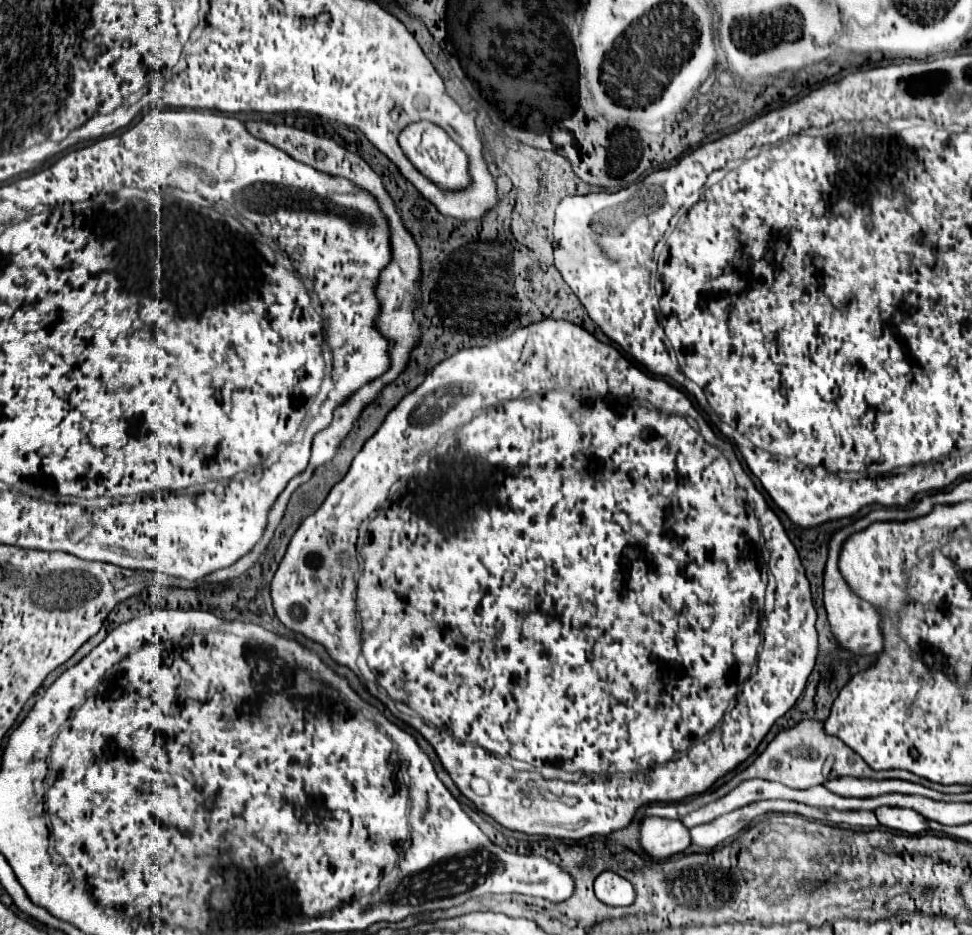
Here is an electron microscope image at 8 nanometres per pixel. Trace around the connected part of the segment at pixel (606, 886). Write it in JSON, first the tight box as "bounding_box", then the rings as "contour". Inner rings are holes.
{"bounding_box":[595,871,635,905],"contour":[[[603,871],[595,879],[595,895],[607,905],[631,905],[635,901],[635,885],[615,871]],[[627,889],[631,893],[629,901]]]}

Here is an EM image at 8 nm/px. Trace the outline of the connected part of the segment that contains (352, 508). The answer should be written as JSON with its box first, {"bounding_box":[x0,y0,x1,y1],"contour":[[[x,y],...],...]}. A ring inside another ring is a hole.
{"bounding_box":[271,319,817,841],"contour":[[[543,319],[543,321],[537,321],[537,323],[531,323],[531,325],[527,325],[527,327],[521,327],[521,329],[517,329],[517,331],[513,331],[513,333],[511,333],[511,335],[509,335],[509,337],[503,337],[503,339],[499,339],[499,341],[493,341],[493,343],[489,343],[489,345],[485,345],[485,347],[471,347],[471,349],[463,349],[463,351],[459,351],[459,353],[455,353],[455,355],[451,355],[451,357],[447,357],[447,359],[445,359],[445,361],[441,361],[441,363],[439,363],[439,365],[435,365],[435,367],[433,367],[433,371],[431,371],[431,373],[429,373],[429,375],[427,375],[427,377],[425,377],[425,381],[423,381],[423,383],[421,383],[421,385],[419,385],[419,387],[417,387],[417,389],[415,389],[415,391],[413,391],[413,393],[409,393],[409,395],[405,395],[405,397],[403,397],[403,399],[401,399],[401,403],[399,403],[399,405],[397,405],[397,407],[395,407],[395,409],[393,409],[393,411],[389,411],[389,415],[387,415],[387,417],[385,417],[385,421],[383,421],[383,423],[381,423],[381,427],[379,427],[379,431],[377,431],[377,433],[375,433],[375,435],[373,435],[373,437],[371,437],[371,439],[369,439],[369,441],[367,441],[367,443],[365,443],[365,445],[363,445],[363,449],[361,449],[361,451],[359,451],[359,453],[357,453],[357,457],[355,457],[355,459],[353,459],[353,463],[351,463],[351,469],[349,469],[349,471],[347,471],[347,475],[345,475],[345,477],[343,477],[343,481],[339,481],[339,483],[337,483],[337,485],[335,485],[335,487],[333,487],[333,489],[331,489],[331,491],[329,491],[329,495],[327,495],[327,499],[325,499],[325,501],[323,501],[323,505],[321,505],[321,507],[319,507],[319,509],[317,509],[317,511],[315,511],[315,513],[313,513],[313,515],[309,515],[309,517],[307,517],[307,519],[305,519],[305,521],[303,521],[303,523],[301,523],[301,525],[299,525],[299,529],[297,529],[297,531],[295,531],[295,535],[293,535],[293,539],[291,539],[291,543],[289,543],[289,547],[287,547],[287,553],[285,553],[285,557],[283,557],[283,561],[281,561],[281,563],[279,563],[279,569],[277,569],[277,573],[275,573],[275,577],[273,577],[273,581],[271,581],[271,599],[273,599],[273,607],[275,607],[275,613],[277,613],[277,617],[279,617],[279,619],[281,619],[281,623],[283,623],[283,625],[285,625],[285,627],[287,627],[287,629],[291,629],[291,631],[295,631],[295,633],[303,633],[303,635],[305,635],[305,637],[309,637],[309,639],[313,639],[313,641],[317,641],[317,643],[321,643],[321,645],[325,645],[325,647],[327,647],[327,651],[329,651],[329,655],[331,655],[331,657],[333,657],[333,659],[335,659],[335,661],[337,661],[337,663],[341,663],[341,665],[347,665],[347,667],[349,667],[349,669],[355,669],[355,671],[357,671],[357,657],[359,657],[359,653],[361,653],[361,638],[362,638],[362,646],[363,646],[363,655],[365,655],[365,659],[367,659],[367,663],[369,663],[369,667],[371,667],[371,671],[373,671],[373,669],[375,669],[375,675],[377,675],[377,683],[379,683],[379,685],[381,685],[381,687],[383,687],[383,689],[385,689],[385,691],[387,691],[387,695],[389,695],[389,697],[391,697],[391,699],[381,699],[381,701],[383,701],[383,703],[385,703],[385,705],[387,705],[387,707],[389,707],[389,709],[391,709],[391,711],[393,711],[393,715],[397,715],[397,717],[399,717],[399,719],[403,719],[403,721],[405,721],[405,723],[409,723],[409,725],[411,725],[411,727],[415,727],[415,729],[417,729],[417,731],[419,731],[419,733],[421,733],[421,735],[423,735],[423,737],[425,737],[425,739],[427,739],[427,741],[429,741],[429,743],[431,743],[431,745],[433,745],[433,747],[435,747],[435,751],[437,751],[437,755],[439,755],[439,759],[441,759],[441,763],[443,763],[443,767],[445,767],[445,771],[447,771],[447,773],[449,773],[449,775],[451,775],[451,779],[453,779],[453,781],[455,781],[455,785],[457,785],[457,787],[459,787],[459,789],[461,789],[461,793],[463,793],[463,795],[465,795],[465,797],[469,797],[469,799],[471,799],[471,801],[473,801],[473,803],[475,803],[475,805],[477,805],[477,809],[479,809],[479,811],[483,811],[483,813],[487,813],[487,815],[491,815],[491,817],[493,817],[493,819],[495,819],[495,821],[497,821],[497,823],[499,823],[499,825],[503,825],[503,827],[507,827],[507,829],[511,829],[511,831],[519,831],[519,833],[525,833],[525,835],[537,835],[537,837],[547,837],[547,839],[567,839],[567,841],[579,841],[579,839],[585,839],[585,837],[593,837],[593,835],[601,835],[601,837],[605,837],[605,835],[609,835],[609,833],[611,833],[611,831],[617,831],[617,829],[623,829],[623,827],[627,827],[627,825],[629,825],[629,821],[631,821],[631,819],[633,819],[633,815],[635,815],[635,811],[637,811],[637,809],[639,809],[639,807],[641,807],[641,805],[647,805],[647,803],[655,803],[655,801],[679,801],[679,799],[685,799],[685,797],[691,797],[691,795],[697,795],[697,793],[703,793],[703,791],[707,791],[707,789],[709,789],[709,787],[711,787],[711,785],[713,785],[713,783],[715,783],[715,781],[717,781],[717,779],[719,779],[719,777],[723,777],[723,775],[727,775],[727,773],[729,773],[729,771],[733,771],[733,769],[735,769],[735,767],[737,767],[737,765],[739,765],[739,763],[743,763],[743,761],[745,761],[745,759],[747,759],[747,757],[749,757],[749,755],[751,755],[751,753],[753,753],[753,751],[755,751],[755,749],[757,749],[757,745],[759,745],[759,743],[761,743],[761,741],[763,741],[763,737],[765,737],[765,735],[767,735],[767,731],[769,731],[769,729],[771,729],[771,727],[773,727],[773,723],[775,723],[775,721],[777,721],[777,719],[779,719],[779,717],[783,717],[783,715],[785,715],[785,713],[787,713],[787,711],[789,711],[789,709],[791,709],[791,707],[793,707],[793,705],[795,705],[795,701],[797,701],[797,699],[799,699],[799,695],[801,695],[801,693],[803,693],[803,689],[805,689],[805,683],[807,683],[807,677],[809,677],[809,673],[811,673],[811,671],[813,671],[813,665],[815,665],[815,657],[817,657],[817,631],[815,631],[815,619],[817,619],[817,613],[815,613],[815,607],[813,607],[813,601],[811,601],[811,591],[809,591],[809,581],[807,581],[807,577],[805,577],[805,569],[803,569],[803,565],[801,565],[801,561],[799,561],[799,555],[797,555],[797,549],[795,549],[795,547],[793,547],[793,543],[791,543],[791,541],[789,541],[789,537],[787,537],[787,533],[785,533],[785,529],[783,529],[783,525],[781,525],[781,521],[779,521],[779,517],[777,517],[777,515],[775,515],[775,513],[773,513],[773,511],[771,511],[771,509],[769,509],[769,507],[765,507],[765,509],[763,509],[763,511],[761,511],[761,513],[759,513],[759,519],[758,519],[758,517],[757,517],[757,515],[755,515],[755,511],[754,511],[754,510],[753,510],[753,507],[752,507],[752,506],[751,506],[751,503],[749,503],[749,502],[748,502],[748,501],[747,501],[747,491],[746,491],[746,490],[745,490],[745,489],[755,489],[755,487],[749,487],[749,485],[753,485],[753,481],[752,481],[752,480],[751,480],[751,478],[750,478],[750,477],[749,477],[749,476],[748,476],[748,475],[747,475],[747,474],[746,474],[746,472],[745,472],[745,471],[744,471],[744,469],[743,469],[743,467],[741,467],[741,463],[739,463],[739,461],[737,461],[737,457],[735,457],[735,453],[733,453],[733,447],[731,447],[731,443],[729,443],[729,441],[721,441],[721,439],[717,439],[717,437],[715,437],[715,435],[713,435],[713,431],[711,431],[711,429],[709,429],[709,425],[703,425],[703,423],[701,423],[701,433],[703,433],[703,435],[705,435],[705,437],[707,437],[707,441],[709,441],[709,443],[707,443],[707,441],[705,441],[705,439],[703,439],[703,435],[701,435],[701,433],[699,433],[699,431],[695,431],[695,429],[693,429],[693,427],[691,427],[691,425],[689,425],[689,423],[687,423],[687,421],[685,421],[685,417],[683,417],[683,415],[691,415],[691,417],[695,417],[695,419],[701,419],[701,417],[699,417],[699,413],[697,413],[697,411],[695,411],[695,407],[693,407],[693,405],[691,405],[691,401],[689,401],[689,399],[687,399],[687,395],[685,395],[685,393],[683,393],[683,391],[679,391],[679,389],[677,389],[677,387],[673,387],[673,385],[669,385],[669,383],[667,383],[667,381],[663,381],[663,379],[653,379],[653,377],[649,377],[649,375],[647,375],[647,373],[643,373],[643,371],[641,371],[641,369],[639,369],[639,367],[635,367],[635,365],[633,365],[633,363],[631,363],[631,361],[629,361],[629,359],[627,359],[627,357],[625,357],[625,355],[621,355],[621,353],[619,353],[619,351],[617,351],[617,349],[615,349],[615,347],[613,347],[613,345],[605,345],[605,343],[601,343],[601,341],[597,341],[597,339],[595,339],[595,337],[593,337],[593,335],[591,335],[591,333],[587,333],[587,331],[585,331],[585,329],[583,329],[583,327],[579,327],[579,325],[573,325],[573,323],[569,323],[569,321],[555,321],[555,319]],[[413,499],[435,499],[435,519],[433,519],[433,501],[413,501]],[[762,539],[764,539],[764,541],[767,541],[767,549],[769,549],[769,553],[771,553],[771,559],[769,559],[769,571],[770,571],[770,572],[771,572],[771,573],[773,573],[773,577],[775,577],[775,581],[777,581],[777,589],[775,589],[775,607],[773,607],[773,611],[771,611],[771,613],[767,613],[767,617],[765,617],[765,619],[767,619],[767,627],[765,627],[765,629],[764,629],[764,632],[763,632],[763,634],[764,634],[764,635],[763,635],[763,639],[762,639],[762,636],[761,636],[761,634],[760,634],[760,632],[759,632],[759,627],[760,627],[760,622],[761,622],[761,620],[762,620],[762,619],[763,619],[763,617],[764,617],[764,602],[765,602],[765,585],[767,585],[767,569],[765,569],[765,563],[763,563],[763,557],[761,557],[761,545],[759,545],[759,541],[761,541],[761,540],[762,540]],[[762,640],[763,640],[763,649],[761,649],[761,653],[759,653],[759,661],[757,661],[757,667],[753,667],[753,665],[755,665],[755,655],[757,655],[757,647],[759,647],[759,646],[760,646],[760,645],[761,645],[761,643],[762,643]],[[733,697],[735,697],[735,705],[733,705],[733,707],[731,707],[731,711],[729,711],[729,701],[731,701],[731,699],[733,699]],[[399,703],[405,703],[405,705],[407,705],[407,711],[409,711],[409,713],[403,713],[403,711],[401,711],[401,709],[399,709],[399,707],[401,707],[401,705],[399,705]],[[477,777],[481,777],[481,779],[485,779],[485,781],[487,781],[487,783],[489,783],[489,793],[487,793],[487,795],[477,795],[477,793],[475,793],[475,791],[473,791],[473,789],[471,789],[471,781],[473,781],[473,779],[477,779]]]}

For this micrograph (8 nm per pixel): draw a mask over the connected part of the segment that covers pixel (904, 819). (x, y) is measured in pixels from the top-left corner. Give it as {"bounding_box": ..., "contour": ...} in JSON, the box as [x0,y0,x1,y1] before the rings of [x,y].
{"bounding_box":[875,807,929,835],"contour":[[[879,807],[879,809],[875,809],[875,815],[877,815],[881,825],[885,825],[889,829],[895,829],[895,831],[901,831],[901,833],[919,835],[919,833],[929,829],[927,819],[923,815],[919,815],[917,811],[911,811],[911,809]]]}

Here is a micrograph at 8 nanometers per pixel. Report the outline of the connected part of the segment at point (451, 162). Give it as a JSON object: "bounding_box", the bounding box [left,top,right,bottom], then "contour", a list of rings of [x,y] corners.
{"bounding_box":[399,121,471,191],"contour":[[[417,121],[405,127],[399,133],[399,147],[405,153],[405,157],[415,165],[415,169],[425,175],[431,183],[435,183],[441,191],[463,191],[471,185],[471,175],[469,175],[469,157],[467,153],[443,131],[439,125],[429,123],[429,121]]]}

